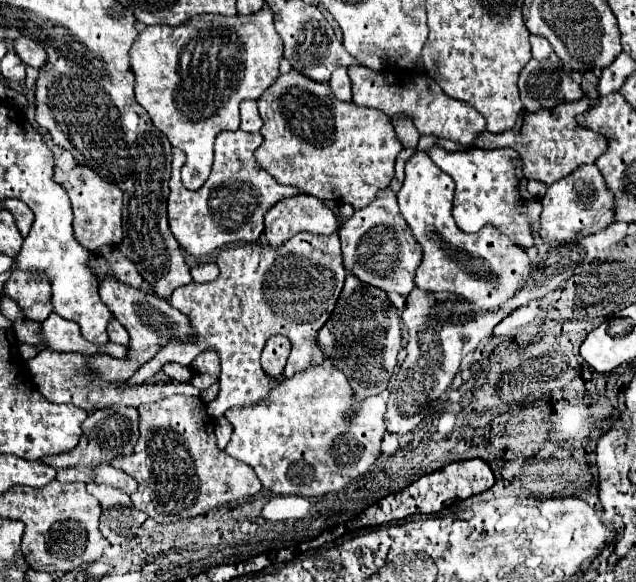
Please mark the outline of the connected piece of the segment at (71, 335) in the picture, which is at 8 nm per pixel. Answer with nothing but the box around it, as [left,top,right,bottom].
[19,313,127,361]

